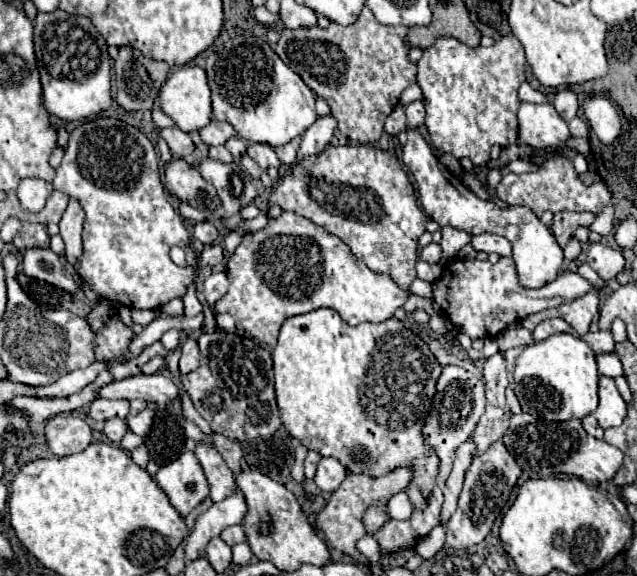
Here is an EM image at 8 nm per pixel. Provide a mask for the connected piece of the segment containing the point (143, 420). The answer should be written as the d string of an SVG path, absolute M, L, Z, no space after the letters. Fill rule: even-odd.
M144 409L144 411L140 411L138 415L126 417L126 425L128 425L128 429L130 429L132 433L144 437L146 431L150 429L150 425L152 425L152 417L154 417L154 411L152 411L152 409Z

